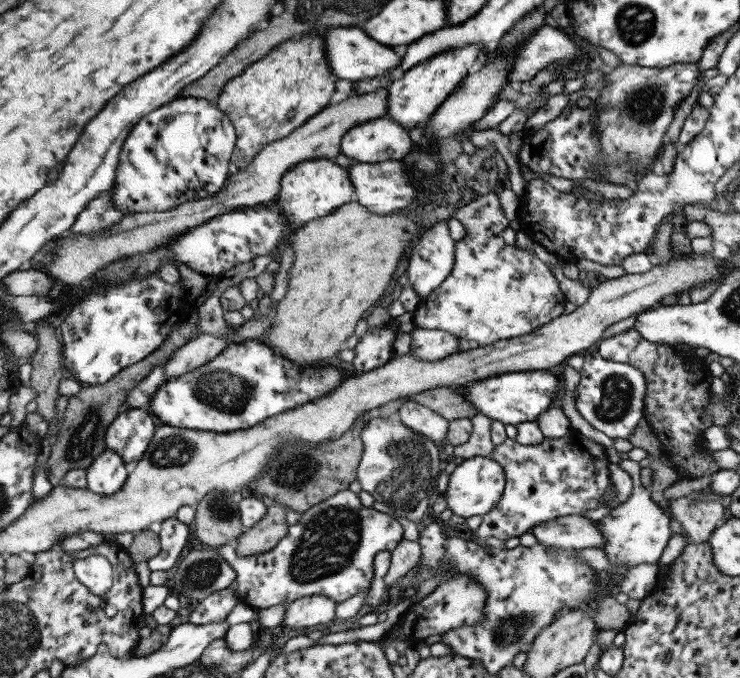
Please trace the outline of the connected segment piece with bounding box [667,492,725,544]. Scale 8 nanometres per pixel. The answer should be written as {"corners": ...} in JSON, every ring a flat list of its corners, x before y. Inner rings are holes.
{"corners":[[694,492,692,496,678,498,678,500,668,501,670,514,674,519,684,528,688,533,690,542,692,544,700,544,707,542,708,538,716,527,719,527,722,522,724,522,724,508,718,501,712,501,708,503,700,503,696,499,698,494]]}

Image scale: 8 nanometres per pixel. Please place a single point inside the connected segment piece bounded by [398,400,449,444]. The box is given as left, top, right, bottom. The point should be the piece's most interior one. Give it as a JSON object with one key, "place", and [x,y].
{"place":[416,417]}

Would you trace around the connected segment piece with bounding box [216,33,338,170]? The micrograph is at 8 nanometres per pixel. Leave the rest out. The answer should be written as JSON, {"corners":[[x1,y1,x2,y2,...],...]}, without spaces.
{"corners":[[306,33,296,42,284,41,224,85,216,103,235,126,234,170,245,169,268,144,287,138,318,114,333,100,337,80,328,66,322,36]]}

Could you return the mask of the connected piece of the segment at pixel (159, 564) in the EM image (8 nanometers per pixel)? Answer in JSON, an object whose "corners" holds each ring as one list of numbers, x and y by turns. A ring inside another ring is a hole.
{"corners":[[175,518,162,522,162,529,158,536,162,550,158,556,148,561,151,572,154,570,170,570,179,562,186,545,192,546,193,544,189,526,180,524]]}

